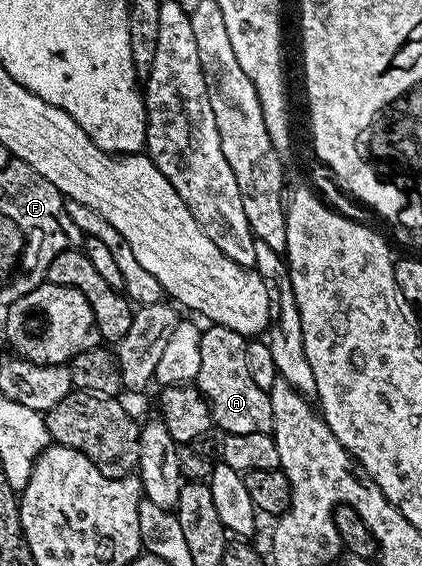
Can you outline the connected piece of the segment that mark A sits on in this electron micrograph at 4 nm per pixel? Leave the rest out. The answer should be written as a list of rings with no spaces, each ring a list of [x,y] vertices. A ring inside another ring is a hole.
[[[209,324],[201,332],[200,350],[202,364],[194,382],[200,394],[212,407],[215,428],[224,433],[272,433],[271,399],[269,394],[246,371],[246,347],[248,341],[238,331],[230,331],[221,325]]]

